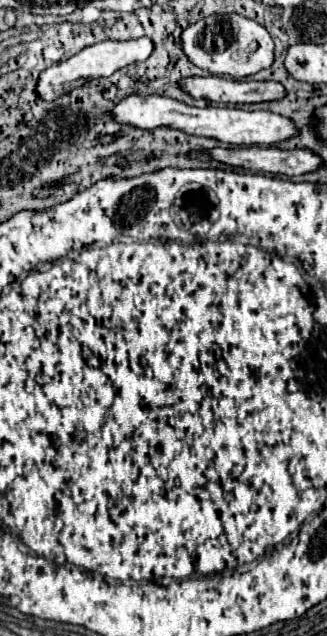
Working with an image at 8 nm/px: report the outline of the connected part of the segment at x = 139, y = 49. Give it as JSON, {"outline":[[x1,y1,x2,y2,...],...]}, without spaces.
{"outline":[[140,37,140,39,130,39,130,41,102,41,102,43,96,43,96,45,90,45,86,49,82,49,80,53,72,55,70,59,66,61,60,61,52,67,48,67,42,75,40,75,40,81,38,81,38,95,44,99,44,101,54,101,56,97,92,81,92,79,98,79,98,77,110,77,112,73,116,73,118,69,134,63,134,61,144,61,150,57,150,53,154,51,154,45,152,45,152,39,148,37]]}

